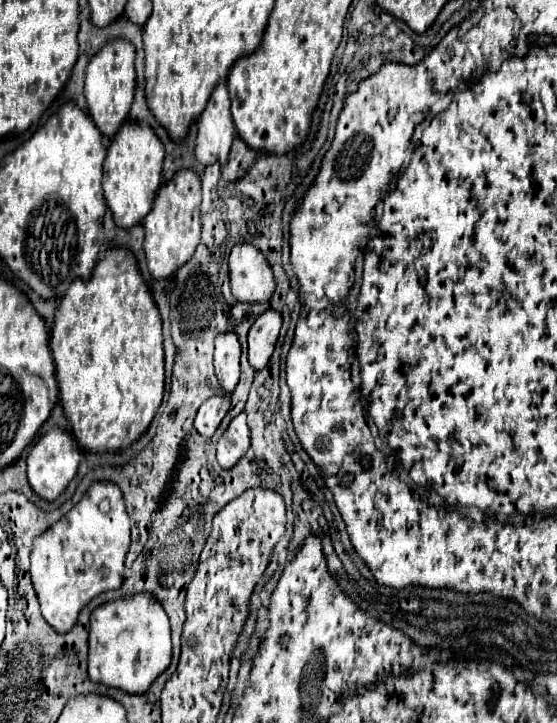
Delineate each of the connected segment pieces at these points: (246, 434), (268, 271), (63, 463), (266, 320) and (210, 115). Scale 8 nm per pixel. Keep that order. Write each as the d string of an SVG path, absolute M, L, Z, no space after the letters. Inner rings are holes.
M240 413L234 417L224 431L224 435L218 439L218 463L222 469L232 469L238 459L248 451L250 447L250 427L246 423L246 413Z
M238 243L230 255L230 285L238 301L268 301L276 279L266 255L254 243Z
M58 427L46 431L34 445L34 449L30 449L26 465L28 465L28 481L32 491L46 501L54 501L66 487L68 483L74 479L76 471L78 471L78 463L80 463L80 449L76 445L76 441L70 437L68 431L62 431Z
M268 307L264 313L260 313L254 321L254 325L250 327L248 333L248 361L250 365L258 371L264 369L274 345L278 341L278 333L282 327L282 313Z
M220 81L204 113L198 119L198 137L196 137L196 159L202 165L220 163L222 167L228 161L228 153L234 141L236 129L230 117L230 97L226 83Z

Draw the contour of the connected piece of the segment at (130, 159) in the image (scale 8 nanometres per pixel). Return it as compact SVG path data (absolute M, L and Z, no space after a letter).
M126 121L120 127L120 133L116 133L116 137L112 139L104 161L102 187L106 205L112 211L114 223L118 227L130 229L138 225L152 209L154 197L162 185L162 159L164 159L162 141L146 123Z

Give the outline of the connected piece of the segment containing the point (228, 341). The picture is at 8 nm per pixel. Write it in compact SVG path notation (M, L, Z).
M224 331L216 337L214 351L214 369L220 387L226 393L232 393L240 379L240 341L234 331Z

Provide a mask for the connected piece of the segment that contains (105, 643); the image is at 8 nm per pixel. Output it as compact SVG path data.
M138 593L104 603L92 611L90 617L90 653L88 675L90 681L120 689L130 695L142 695L150 689L160 673L172 661L170 623L164 609L150 593Z

